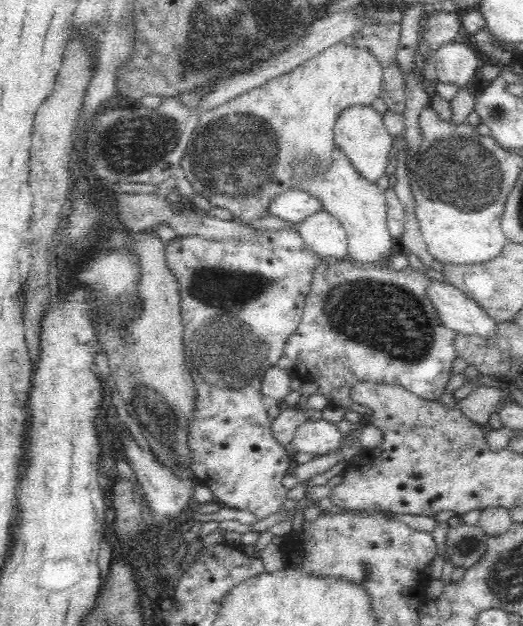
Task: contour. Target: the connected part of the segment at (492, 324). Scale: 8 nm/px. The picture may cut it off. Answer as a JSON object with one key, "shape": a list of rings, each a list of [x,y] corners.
{"shape":[[[431,278],[427,286],[427,297],[447,328],[481,338],[495,336],[498,322],[451,283],[439,283]]]}

